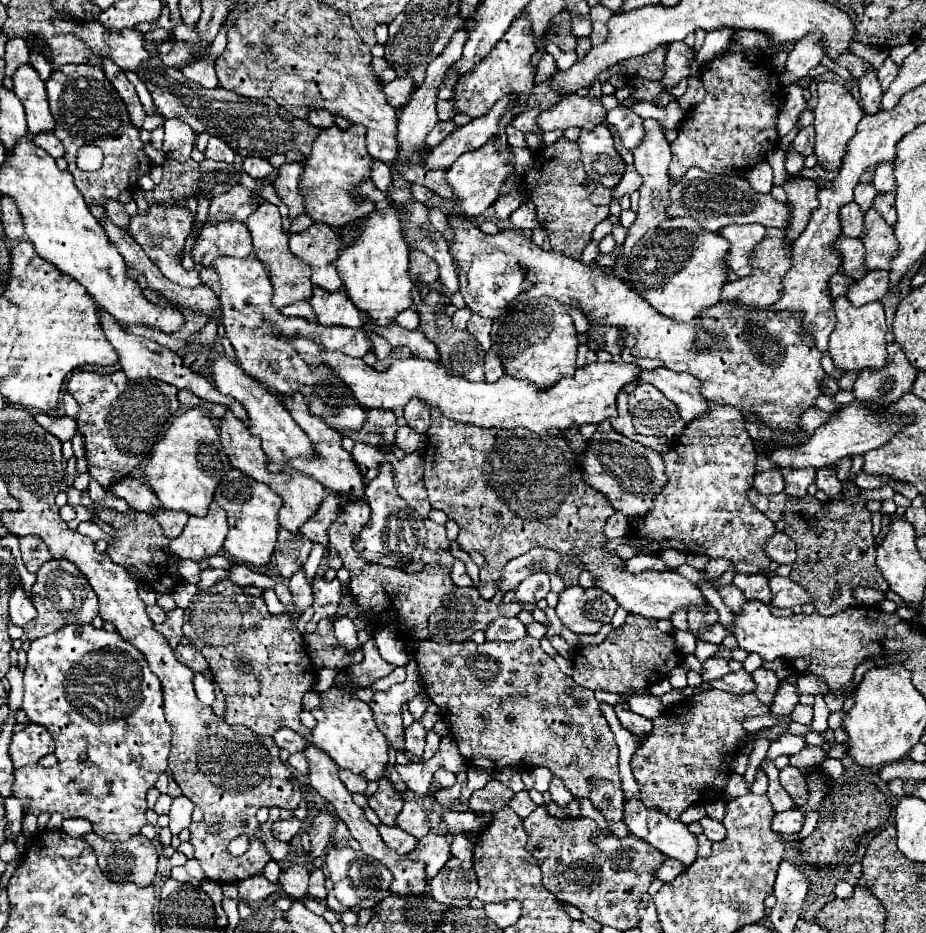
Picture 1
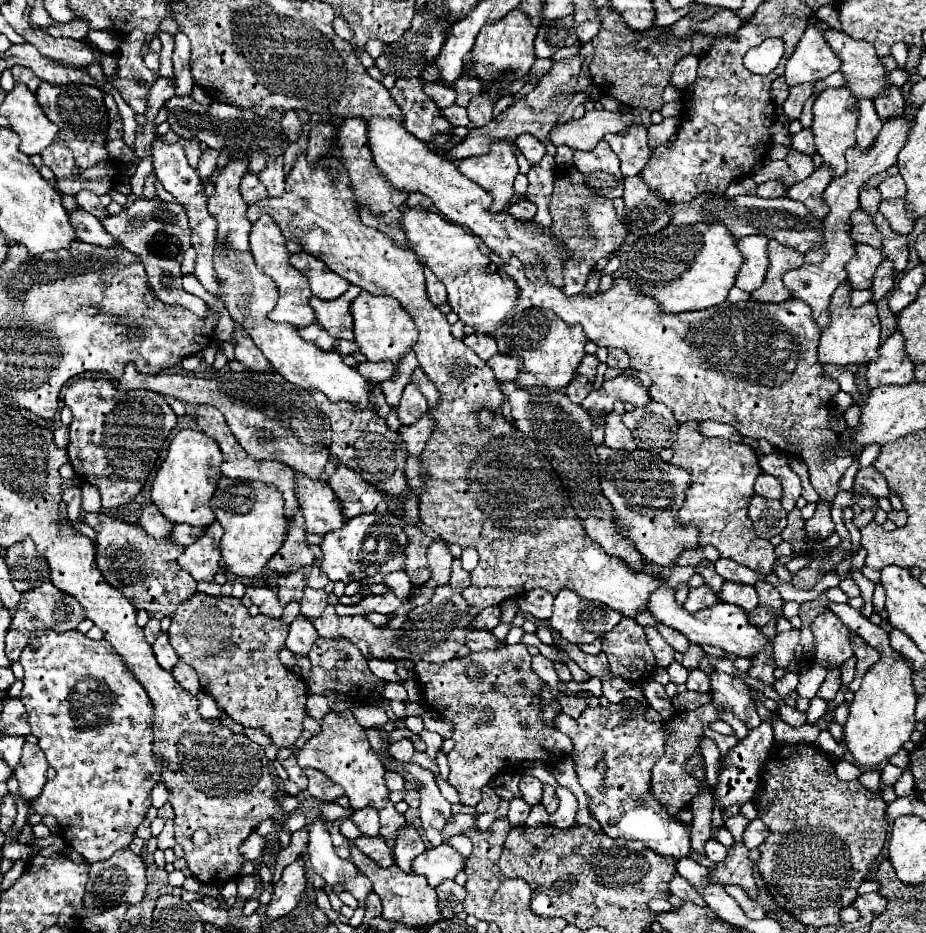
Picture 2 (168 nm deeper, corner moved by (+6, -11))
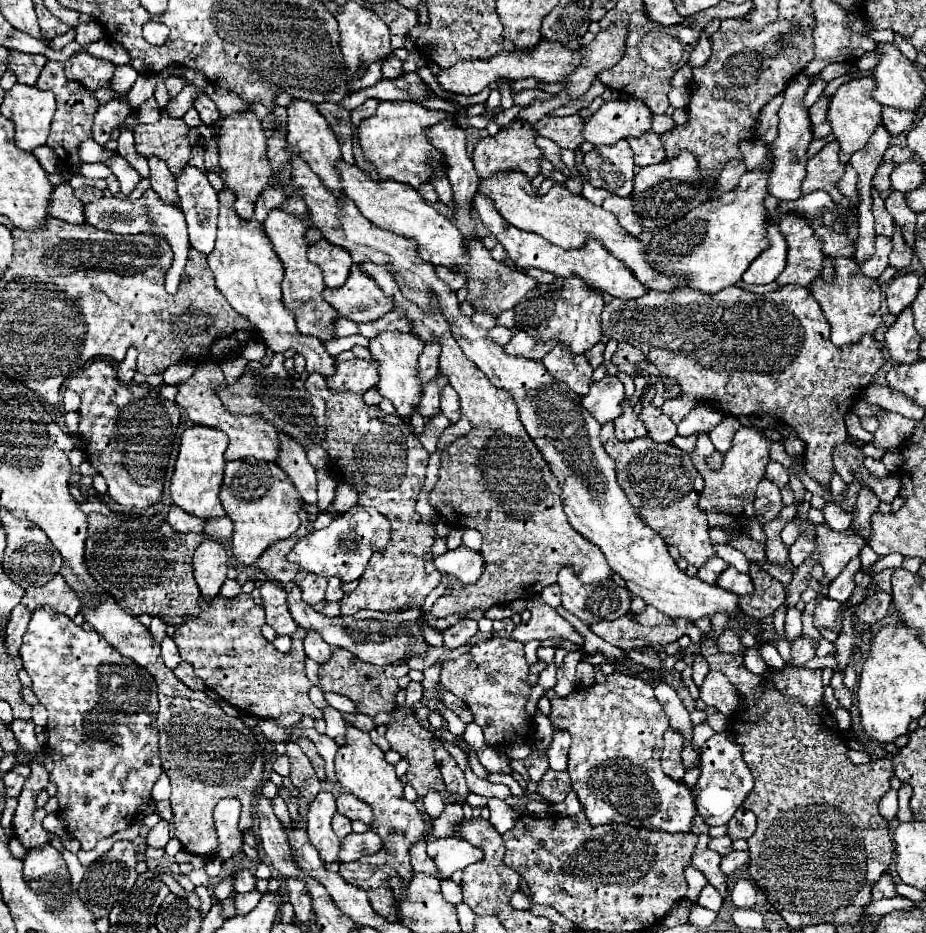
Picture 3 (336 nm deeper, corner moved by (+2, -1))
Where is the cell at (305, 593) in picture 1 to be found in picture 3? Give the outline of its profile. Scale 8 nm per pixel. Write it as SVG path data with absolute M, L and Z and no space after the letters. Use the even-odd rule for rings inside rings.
M308 630L306 638L304 638L304 650L306 650L308 658L322 664L322 662L326 662L330 658L332 646L316 630Z

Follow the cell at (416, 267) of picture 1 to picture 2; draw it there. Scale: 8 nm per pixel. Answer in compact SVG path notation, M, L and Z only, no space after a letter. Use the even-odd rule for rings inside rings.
M424 268L424 274L426 274L426 286L428 286L428 298L440 306L441 304L447 302L447 290L446 286L430 272L430 268Z

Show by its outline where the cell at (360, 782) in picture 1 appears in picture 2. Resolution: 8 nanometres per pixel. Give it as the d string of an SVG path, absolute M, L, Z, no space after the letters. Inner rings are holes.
M304 768L306 776L308 776L308 792L310 796L324 800L324 802L334 802L338 796L342 796L342 788L338 788L338 784L334 784L332 780L328 780L322 772L314 770L314 768Z

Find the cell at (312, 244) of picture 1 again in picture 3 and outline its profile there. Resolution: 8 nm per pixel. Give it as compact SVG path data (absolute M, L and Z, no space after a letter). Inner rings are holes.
M324 238L308 246L308 260L322 268L324 284L328 288L340 288L346 282L350 274L350 266L352 266L350 254L342 250L340 246L326 242Z

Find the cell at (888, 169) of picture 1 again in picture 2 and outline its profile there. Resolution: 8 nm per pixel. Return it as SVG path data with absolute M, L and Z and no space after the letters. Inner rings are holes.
M900 174L896 176L890 176L886 178L880 186L878 186L880 194L884 200L892 200L892 198L900 198L900 196L906 196L906 182L902 180Z

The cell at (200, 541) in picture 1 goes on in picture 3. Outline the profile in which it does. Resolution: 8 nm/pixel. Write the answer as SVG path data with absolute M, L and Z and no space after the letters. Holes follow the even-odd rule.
M204 540L194 550L192 566L202 596L206 600L214 598L220 592L220 586L226 580L226 570L228 570L228 558L224 546L218 540Z

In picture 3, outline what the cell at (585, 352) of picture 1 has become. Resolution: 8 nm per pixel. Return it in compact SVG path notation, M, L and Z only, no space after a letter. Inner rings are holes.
M598 342L592 350L588 350L586 358L592 364L592 368L598 368L602 364L602 360L604 360L604 342Z

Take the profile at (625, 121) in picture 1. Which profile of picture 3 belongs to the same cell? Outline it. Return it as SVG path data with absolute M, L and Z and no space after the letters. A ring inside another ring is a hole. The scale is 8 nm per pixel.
M650 130L650 134L642 134L642 138L626 138L626 140L634 152L636 166L650 166L662 162L664 146L656 132Z

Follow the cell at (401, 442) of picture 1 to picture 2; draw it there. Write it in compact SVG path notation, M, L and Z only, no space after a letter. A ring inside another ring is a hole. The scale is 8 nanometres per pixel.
M424 414L418 422L414 422L410 426L402 426L398 432L408 446L408 454L418 456L422 452L426 440L430 438L432 430L434 430L434 418L430 414Z

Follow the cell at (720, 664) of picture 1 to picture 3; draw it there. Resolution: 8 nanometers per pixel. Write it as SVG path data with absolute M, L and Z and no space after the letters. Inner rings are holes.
M698 654L698 656L694 656L694 660L692 660L692 680L694 680L694 684L700 688L702 686L702 682L704 682L704 678L706 678L706 674L710 672L710 668L708 668L708 662Z

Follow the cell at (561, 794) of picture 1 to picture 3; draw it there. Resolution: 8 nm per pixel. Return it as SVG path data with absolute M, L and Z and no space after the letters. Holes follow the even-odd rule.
M546 770L542 780L538 782L538 794L548 802L548 804L558 804L562 802L568 792L572 790L570 776L568 772L556 772L556 770Z

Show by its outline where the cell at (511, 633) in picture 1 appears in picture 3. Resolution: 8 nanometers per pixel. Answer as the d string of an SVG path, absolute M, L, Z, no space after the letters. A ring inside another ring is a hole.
M460 620L458 624L446 628L442 632L446 648L460 648L464 646L474 634L478 632L478 624L474 620Z

